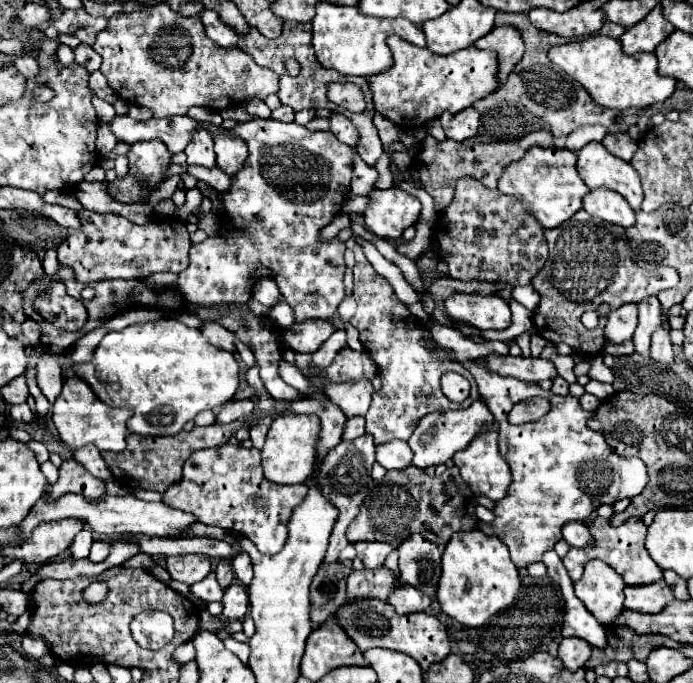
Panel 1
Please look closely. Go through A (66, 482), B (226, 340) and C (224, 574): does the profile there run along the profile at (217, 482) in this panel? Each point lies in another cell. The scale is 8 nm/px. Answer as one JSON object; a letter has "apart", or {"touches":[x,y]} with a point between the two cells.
{"A":"apart","B":"apart","C":"apart"}

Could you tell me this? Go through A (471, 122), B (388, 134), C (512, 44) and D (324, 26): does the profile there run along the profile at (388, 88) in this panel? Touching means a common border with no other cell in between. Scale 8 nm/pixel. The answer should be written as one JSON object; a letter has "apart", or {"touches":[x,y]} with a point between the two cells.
{"A":{"touches":[454,112]},"B":{"touches":[389,120]},"C":{"touches":[498,60]},"D":{"touches":[391,51]}}

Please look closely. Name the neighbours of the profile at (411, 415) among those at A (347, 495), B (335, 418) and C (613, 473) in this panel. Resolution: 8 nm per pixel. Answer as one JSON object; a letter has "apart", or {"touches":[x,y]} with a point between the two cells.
{"A":{"touches":[372,437]},"B":"apart","C":{"touches":[470,373]}}

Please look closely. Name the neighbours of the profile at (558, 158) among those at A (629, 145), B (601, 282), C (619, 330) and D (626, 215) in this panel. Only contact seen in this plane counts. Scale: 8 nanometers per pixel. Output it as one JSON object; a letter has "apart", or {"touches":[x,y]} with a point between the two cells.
{"A":"apart","B":{"touches":[564,222]},"C":"apart","D":{"touches":[583,197]}}

